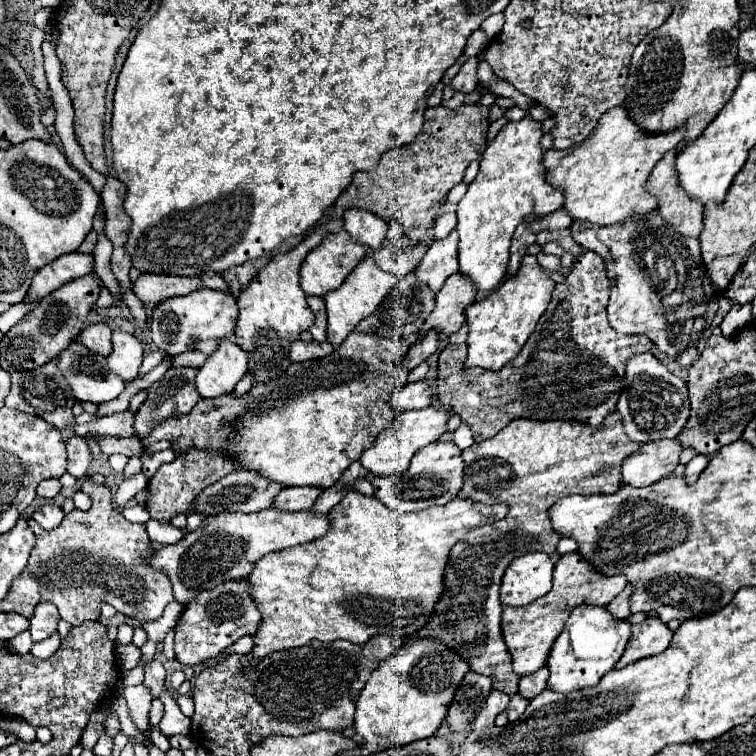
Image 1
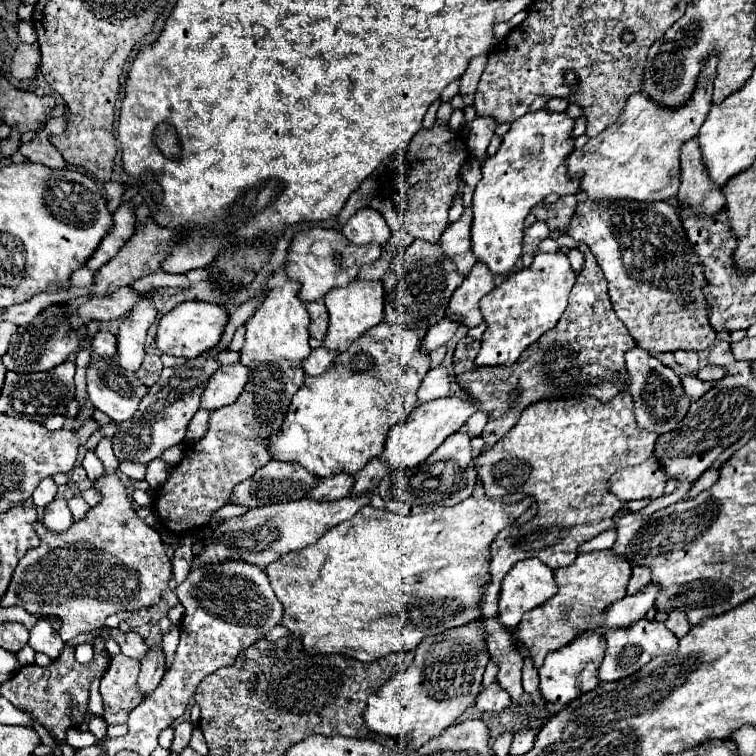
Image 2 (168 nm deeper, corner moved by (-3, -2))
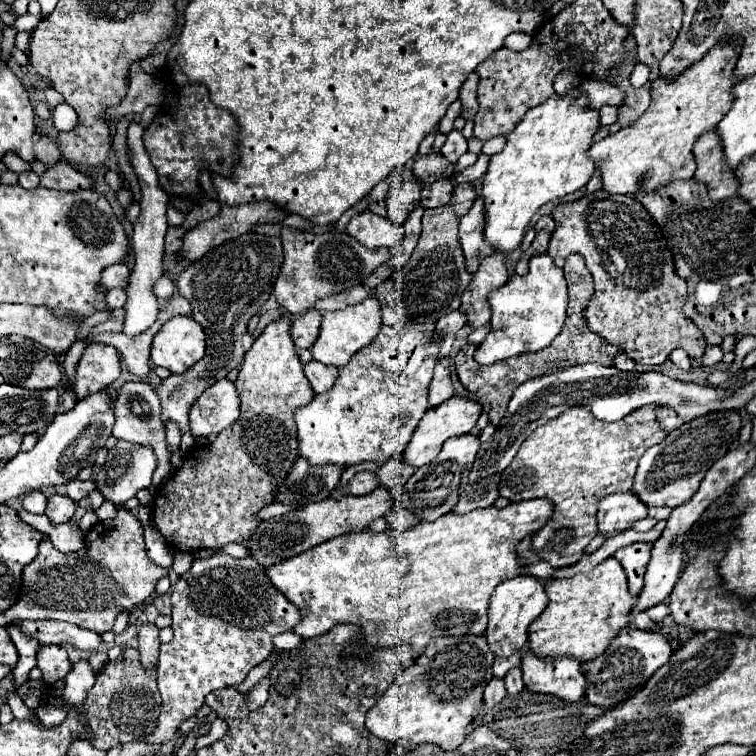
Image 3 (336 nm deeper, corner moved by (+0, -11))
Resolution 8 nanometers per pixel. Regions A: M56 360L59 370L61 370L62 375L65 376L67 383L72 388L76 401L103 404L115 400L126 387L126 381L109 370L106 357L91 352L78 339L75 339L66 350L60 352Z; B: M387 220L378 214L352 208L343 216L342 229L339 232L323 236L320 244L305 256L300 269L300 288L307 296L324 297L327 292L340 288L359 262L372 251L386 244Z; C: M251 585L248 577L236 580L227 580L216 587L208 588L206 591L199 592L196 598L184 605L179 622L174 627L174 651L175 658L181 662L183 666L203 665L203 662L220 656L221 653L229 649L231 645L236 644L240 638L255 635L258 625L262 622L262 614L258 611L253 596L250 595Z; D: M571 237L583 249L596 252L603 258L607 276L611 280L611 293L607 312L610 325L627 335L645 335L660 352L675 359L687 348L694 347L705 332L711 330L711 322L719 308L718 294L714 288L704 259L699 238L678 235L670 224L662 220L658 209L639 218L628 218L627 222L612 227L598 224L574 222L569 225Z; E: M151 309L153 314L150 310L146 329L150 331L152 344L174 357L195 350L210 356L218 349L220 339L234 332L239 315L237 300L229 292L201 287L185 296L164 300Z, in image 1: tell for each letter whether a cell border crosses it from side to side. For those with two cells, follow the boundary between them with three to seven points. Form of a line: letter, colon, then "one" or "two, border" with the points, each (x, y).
A: one
B: two, border (342, 229), (354, 241), (363, 243), (372, 250)
C: one
D: one
E: two, border (219, 340), (216, 337), (200, 339), (194, 344), (192, 348), (194, 350)

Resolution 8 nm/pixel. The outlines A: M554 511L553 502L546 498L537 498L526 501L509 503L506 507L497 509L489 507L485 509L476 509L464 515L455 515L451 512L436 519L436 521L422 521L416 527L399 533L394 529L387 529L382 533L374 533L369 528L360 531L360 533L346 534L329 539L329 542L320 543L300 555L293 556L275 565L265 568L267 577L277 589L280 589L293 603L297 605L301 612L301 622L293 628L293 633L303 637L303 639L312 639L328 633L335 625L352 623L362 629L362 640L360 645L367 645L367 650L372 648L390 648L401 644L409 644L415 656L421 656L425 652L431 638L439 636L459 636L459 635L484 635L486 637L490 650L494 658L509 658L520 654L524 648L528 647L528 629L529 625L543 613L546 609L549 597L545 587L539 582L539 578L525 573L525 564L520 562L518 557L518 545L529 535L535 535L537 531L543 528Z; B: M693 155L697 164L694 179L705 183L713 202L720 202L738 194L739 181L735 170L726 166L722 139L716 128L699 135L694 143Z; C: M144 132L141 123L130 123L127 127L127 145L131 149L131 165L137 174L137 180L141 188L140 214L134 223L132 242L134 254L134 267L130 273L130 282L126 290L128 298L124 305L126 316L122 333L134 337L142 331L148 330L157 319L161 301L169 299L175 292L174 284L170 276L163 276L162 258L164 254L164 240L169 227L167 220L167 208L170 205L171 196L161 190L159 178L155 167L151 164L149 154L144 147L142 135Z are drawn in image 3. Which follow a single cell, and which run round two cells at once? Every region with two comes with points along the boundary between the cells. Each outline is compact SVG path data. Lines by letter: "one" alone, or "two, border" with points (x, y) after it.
A: two, border (524, 573), (519, 573), (516, 576), (503, 580), (489, 595), (487, 625), (484, 634)
B: one
C: two, border (162, 276), (153, 284), (154, 295), (160, 301)

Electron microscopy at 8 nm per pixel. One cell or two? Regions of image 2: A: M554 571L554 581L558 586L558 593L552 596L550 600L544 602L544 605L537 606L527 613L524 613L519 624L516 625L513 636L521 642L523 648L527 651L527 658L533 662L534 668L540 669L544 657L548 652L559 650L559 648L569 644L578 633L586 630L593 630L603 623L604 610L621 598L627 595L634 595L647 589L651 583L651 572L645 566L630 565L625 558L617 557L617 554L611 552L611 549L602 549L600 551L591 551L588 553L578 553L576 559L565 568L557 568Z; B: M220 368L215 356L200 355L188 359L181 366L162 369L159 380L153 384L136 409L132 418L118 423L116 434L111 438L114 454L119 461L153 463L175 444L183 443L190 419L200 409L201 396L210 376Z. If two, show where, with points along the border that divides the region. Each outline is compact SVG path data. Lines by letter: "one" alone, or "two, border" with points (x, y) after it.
A: two, border (632, 565), (626, 587), (627, 594)
B: one

